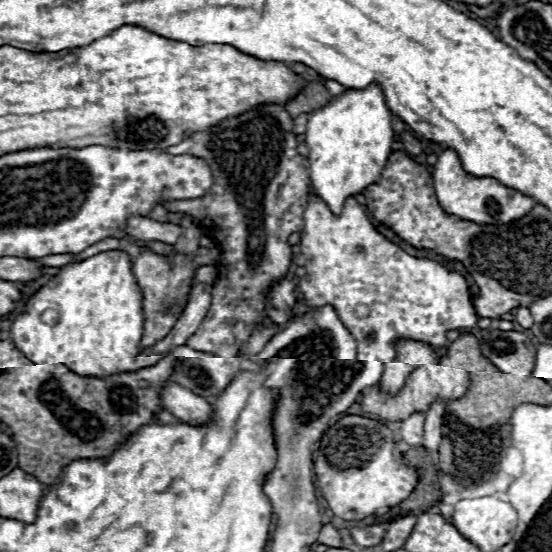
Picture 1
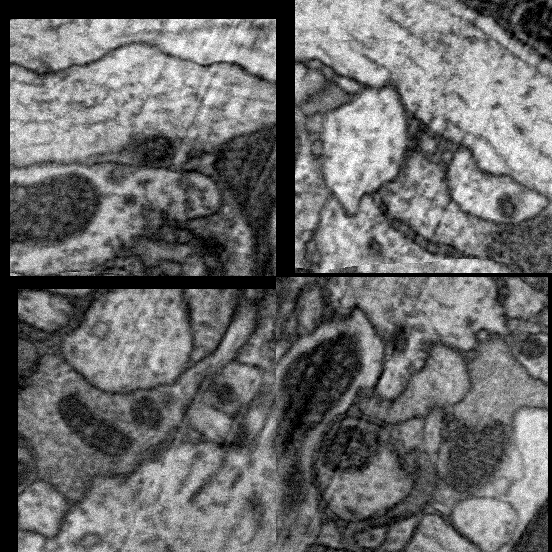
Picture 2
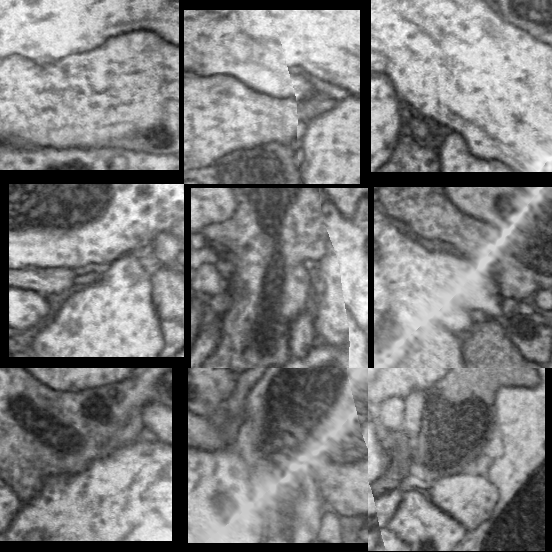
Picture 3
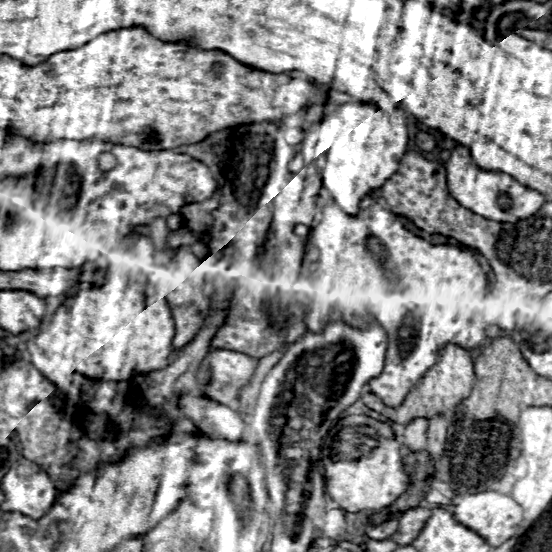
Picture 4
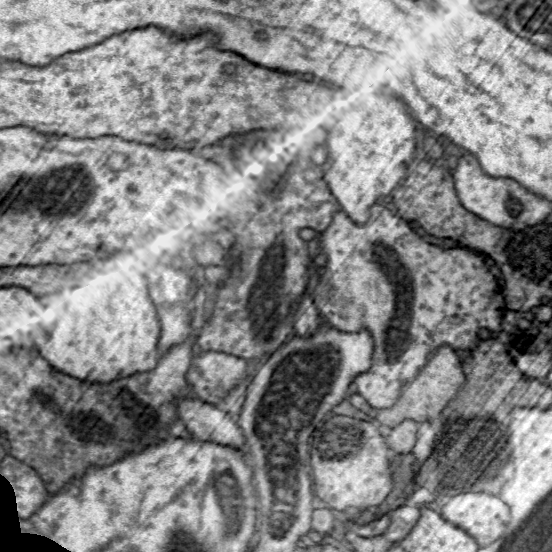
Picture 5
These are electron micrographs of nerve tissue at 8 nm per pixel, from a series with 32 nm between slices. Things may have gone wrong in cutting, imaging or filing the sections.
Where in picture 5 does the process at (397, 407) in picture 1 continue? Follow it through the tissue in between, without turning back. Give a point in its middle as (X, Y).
(432, 391)

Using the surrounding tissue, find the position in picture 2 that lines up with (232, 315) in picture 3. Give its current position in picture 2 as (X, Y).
(263, 304)

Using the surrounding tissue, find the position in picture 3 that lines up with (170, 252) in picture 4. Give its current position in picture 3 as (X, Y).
(195, 270)

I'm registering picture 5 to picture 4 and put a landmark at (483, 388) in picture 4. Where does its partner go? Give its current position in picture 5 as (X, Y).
(471, 387)

